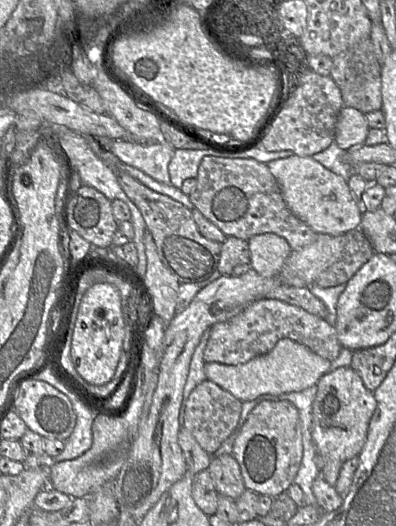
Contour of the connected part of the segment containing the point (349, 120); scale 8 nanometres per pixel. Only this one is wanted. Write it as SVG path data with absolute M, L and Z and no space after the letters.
M343 106L339 112L334 142L342 150L349 150L365 143L370 127L365 114L359 110Z

